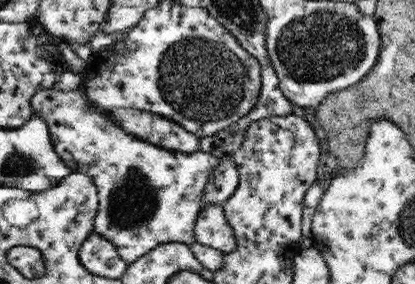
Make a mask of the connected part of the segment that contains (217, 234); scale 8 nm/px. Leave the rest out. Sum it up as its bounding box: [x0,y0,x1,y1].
[195,204,237,253]

